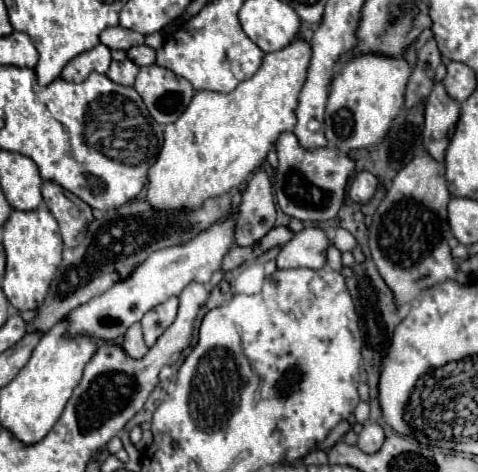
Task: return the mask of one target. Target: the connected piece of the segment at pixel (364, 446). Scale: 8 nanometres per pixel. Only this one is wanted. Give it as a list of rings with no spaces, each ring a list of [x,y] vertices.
[[[367,423],[367,425],[363,425],[363,431],[359,433],[357,447],[365,453],[377,453],[377,449],[381,449],[383,441],[385,441],[383,427],[379,423]]]

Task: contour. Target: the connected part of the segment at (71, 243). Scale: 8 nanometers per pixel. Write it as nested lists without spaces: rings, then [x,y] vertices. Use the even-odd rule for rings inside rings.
[[[45,181],[41,191],[45,207],[53,213],[59,223],[63,243],[67,247],[75,247],[81,231],[93,221],[91,207],[53,181]]]

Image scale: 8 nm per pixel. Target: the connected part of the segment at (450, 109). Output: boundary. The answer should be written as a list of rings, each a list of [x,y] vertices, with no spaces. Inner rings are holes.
[[[437,83],[425,105],[425,131],[423,131],[423,147],[429,149],[429,153],[433,153],[437,161],[445,159],[445,149],[459,121],[459,113],[461,105],[449,97],[443,83]]]

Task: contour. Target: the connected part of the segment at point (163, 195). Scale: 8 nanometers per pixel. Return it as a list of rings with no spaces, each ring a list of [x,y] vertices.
[[[297,37],[287,47],[265,53],[257,73],[251,79],[241,81],[231,93],[197,91],[185,113],[175,123],[165,125],[165,143],[155,165],[149,169],[147,201],[155,209],[193,209],[193,205],[201,205],[205,197],[217,197],[221,193],[229,193],[229,189],[237,189],[247,175],[267,159],[273,141],[281,133],[295,129],[295,107],[307,77],[309,59],[311,45],[303,37]]]

